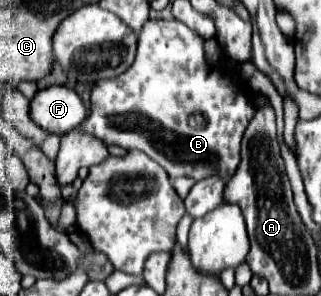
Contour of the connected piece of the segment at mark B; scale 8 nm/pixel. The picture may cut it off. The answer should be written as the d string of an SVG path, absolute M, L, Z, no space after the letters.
M149 18L143 28L141 28L141 34L139 34L139 48L137 48L137 60L135 64L115 76L115 78L107 78L107 80L99 80L95 82L93 90L91 90L91 108L89 108L89 114L85 118L85 122L81 122L79 130L81 134L91 134L95 138L99 138L105 146L121 146L125 150L141 150L145 152L151 160L155 160L159 166L163 166L163 170L169 174L169 178L181 178L181 176L187 176L187 178L193 178L195 182L203 180L203 178L209 178L209 176L215 176L219 174L225 182L229 182L233 178L233 174L237 172L237 166L241 162L241 140L243 140L243 134L249 126L249 122L253 120L257 108L251 104L249 96L247 96L249 88L241 82L235 82L231 80L223 70L211 66L205 58L205 40L191 28L187 28L183 22L179 20L165 20L165 18Z

